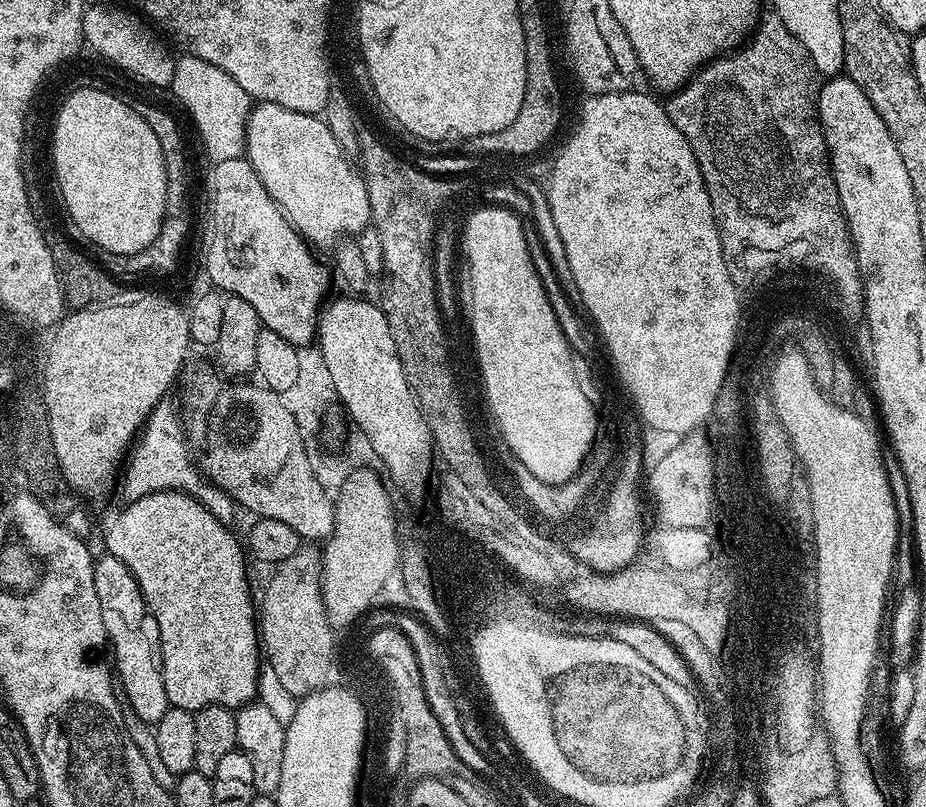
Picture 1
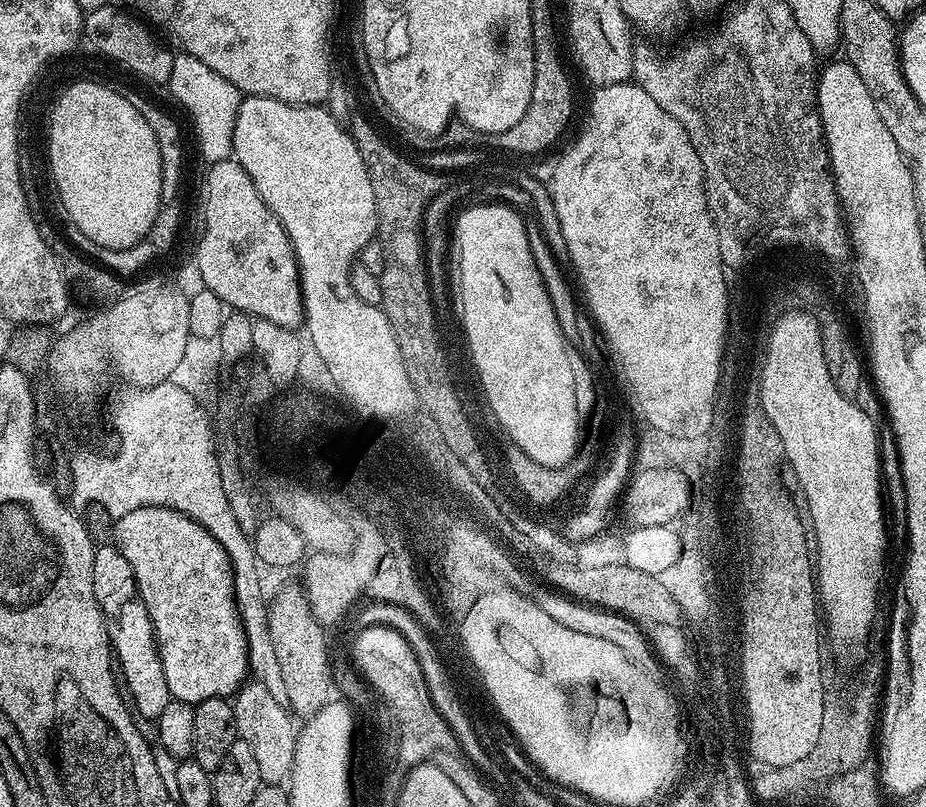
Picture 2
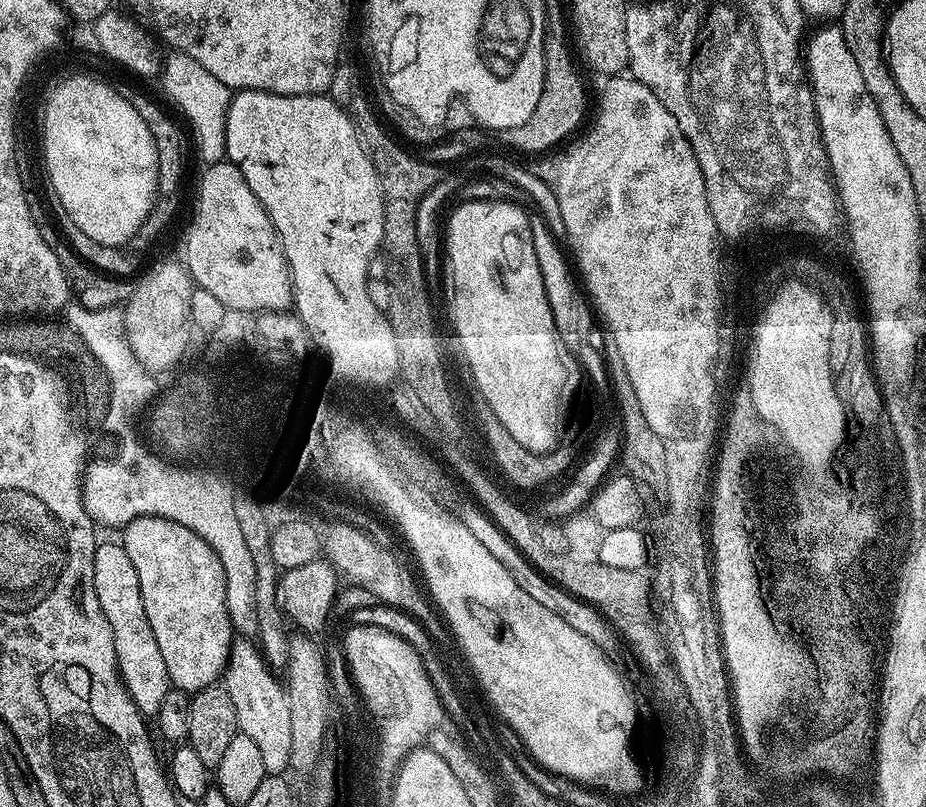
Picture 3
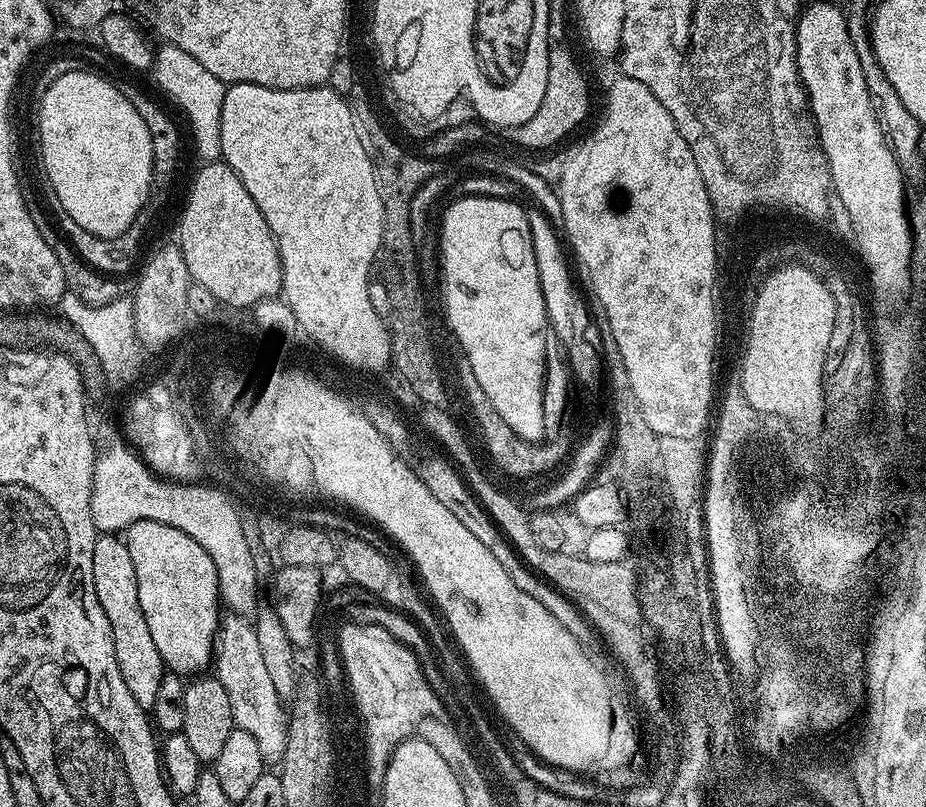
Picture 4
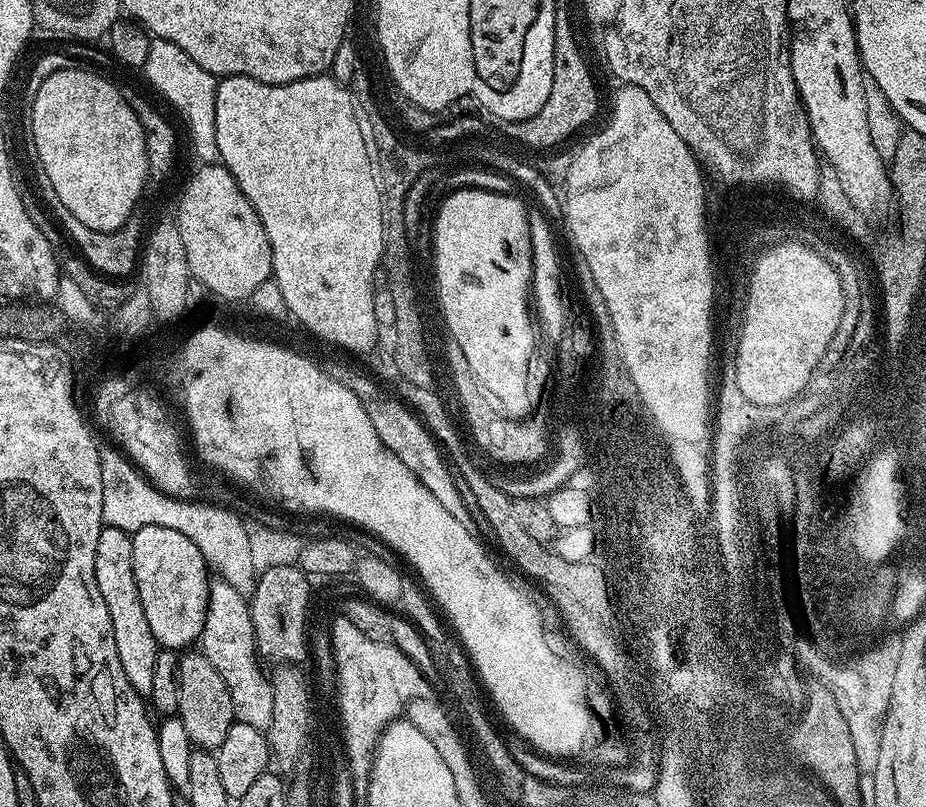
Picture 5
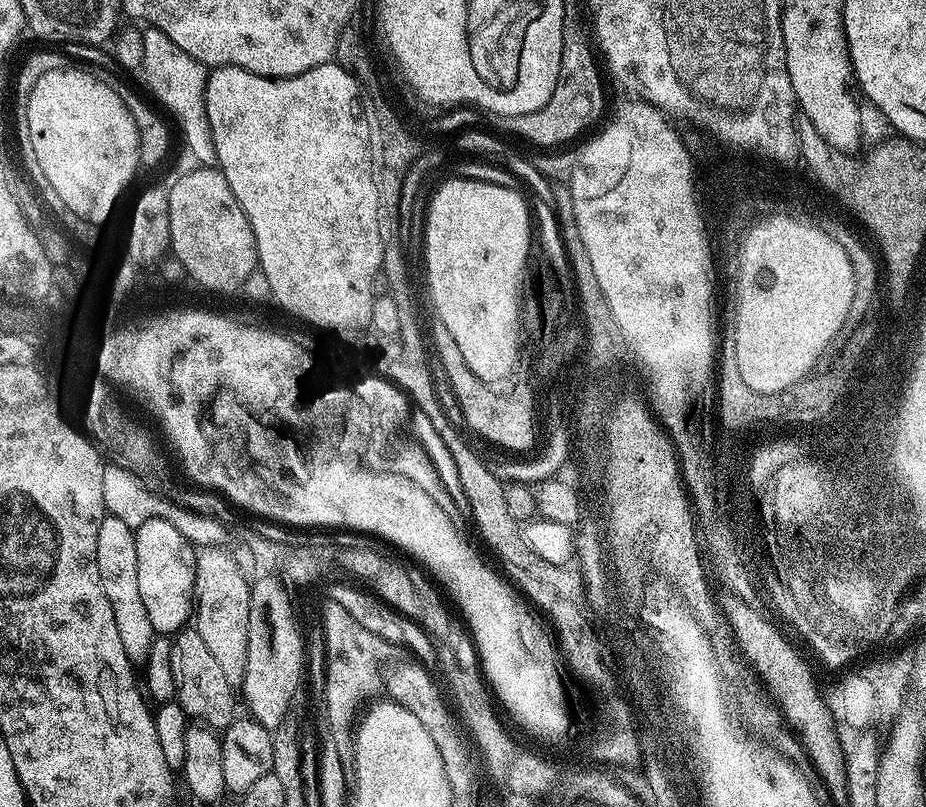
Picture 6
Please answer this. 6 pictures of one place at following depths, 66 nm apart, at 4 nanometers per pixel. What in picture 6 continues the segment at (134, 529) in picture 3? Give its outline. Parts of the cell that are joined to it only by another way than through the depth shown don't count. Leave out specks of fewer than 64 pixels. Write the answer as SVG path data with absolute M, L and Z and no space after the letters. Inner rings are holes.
M151 520L135 529L138 546L138 591L158 634L175 634L193 619L196 599L197 549L170 522Z

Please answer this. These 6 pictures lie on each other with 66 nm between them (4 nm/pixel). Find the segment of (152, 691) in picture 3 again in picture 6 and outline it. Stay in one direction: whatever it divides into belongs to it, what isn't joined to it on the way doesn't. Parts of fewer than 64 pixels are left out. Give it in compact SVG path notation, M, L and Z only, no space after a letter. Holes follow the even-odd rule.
M105 515L102 526L98 526L98 550L96 551L98 570L106 598L110 598L110 610L114 610L114 623L118 625L118 635L122 647L126 649L126 658L133 665L143 665L150 654L150 646L158 633L150 626L150 614L142 602L138 591L138 546L135 531L122 522L122 518Z

